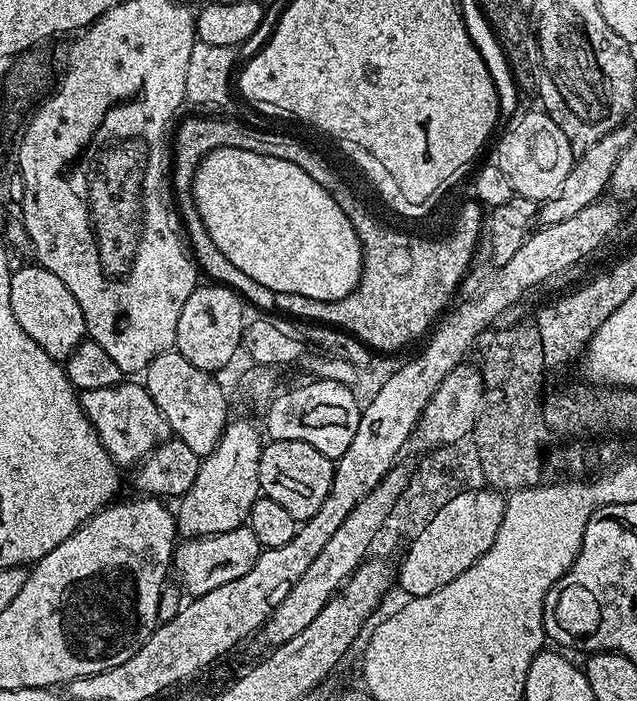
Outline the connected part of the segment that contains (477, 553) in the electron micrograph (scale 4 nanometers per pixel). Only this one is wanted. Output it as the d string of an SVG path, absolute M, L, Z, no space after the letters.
M487 486L479 487L457 492L427 523L422 534L407 541L408 549L400 560L400 568L398 564L398 587L405 597L429 596L434 590L442 590L446 582L454 582L458 574L470 570L470 566L494 546L502 526L506 500L501 493Z

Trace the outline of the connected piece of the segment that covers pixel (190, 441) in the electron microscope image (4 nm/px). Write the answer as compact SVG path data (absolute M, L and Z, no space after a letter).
M175 350L158 354L158 358L154 358L142 373L142 383L150 398L154 398L162 410L173 437L186 442L186 446L190 446L190 450L201 458L208 456L214 446L218 446L230 419L224 388L216 379L213 373L198 370L194 362L186 362L186 358Z

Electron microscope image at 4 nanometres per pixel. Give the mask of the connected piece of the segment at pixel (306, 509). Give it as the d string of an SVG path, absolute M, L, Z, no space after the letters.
M273 440L264 444L260 455L258 474L261 493L274 498L278 506L294 514L296 521L309 520L318 510L318 506L326 502L326 494L330 494L333 467L333 461L326 454L314 450L314 446L306 446L306 442Z

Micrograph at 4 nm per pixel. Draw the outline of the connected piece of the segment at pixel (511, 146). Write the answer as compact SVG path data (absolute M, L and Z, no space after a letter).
M538 108L532 112L524 110L517 113L507 123L505 130L494 160L510 180L513 193L530 198L537 204L556 196L563 179L572 169L574 159L574 149L565 131L551 115Z

